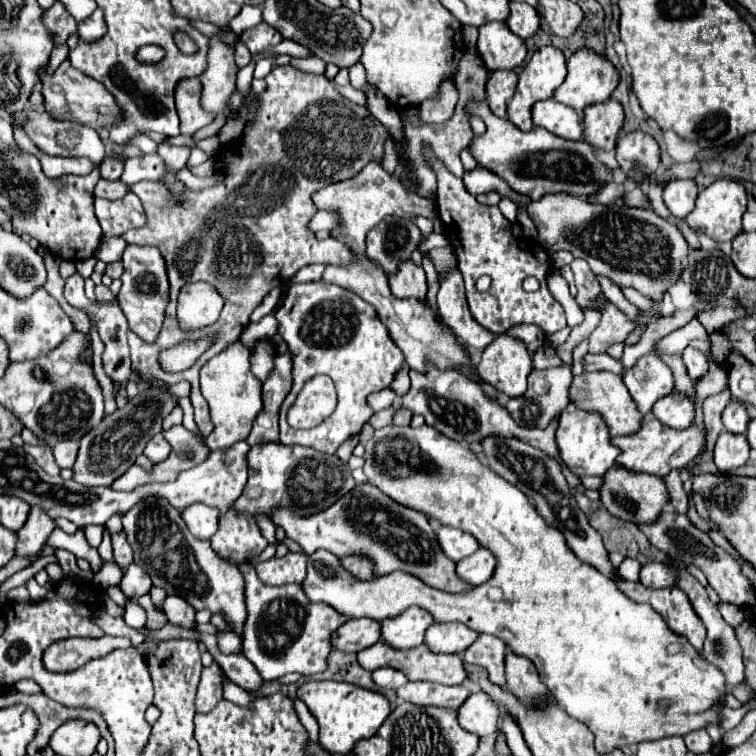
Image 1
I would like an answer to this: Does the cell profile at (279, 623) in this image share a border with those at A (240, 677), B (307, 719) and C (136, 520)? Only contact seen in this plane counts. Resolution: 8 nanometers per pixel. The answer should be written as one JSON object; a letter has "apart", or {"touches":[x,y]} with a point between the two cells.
{"A":{"touches":[253,665]},"B":"apart","C":{"touches":[243,600]}}

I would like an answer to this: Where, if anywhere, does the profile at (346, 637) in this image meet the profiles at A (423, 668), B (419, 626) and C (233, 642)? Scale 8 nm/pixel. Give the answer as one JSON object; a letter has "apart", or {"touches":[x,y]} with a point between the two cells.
{"A":{"touches":[368,647]},"B":{"touches":[381,631]},"C":"apart"}

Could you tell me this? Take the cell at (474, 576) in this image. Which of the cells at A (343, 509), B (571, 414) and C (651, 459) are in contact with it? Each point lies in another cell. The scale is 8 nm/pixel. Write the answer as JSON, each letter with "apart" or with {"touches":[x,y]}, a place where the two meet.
{"A":{"touches":[462,577]},"B":"apart","C":"apart"}

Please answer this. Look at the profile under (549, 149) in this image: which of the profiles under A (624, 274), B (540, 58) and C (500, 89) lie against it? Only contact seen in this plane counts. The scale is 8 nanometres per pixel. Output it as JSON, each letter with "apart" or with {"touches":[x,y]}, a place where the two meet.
{"A":{"touches":[559,192]},"B":{"touches":[518,126]},"C":{"touches":[493,112]}}

